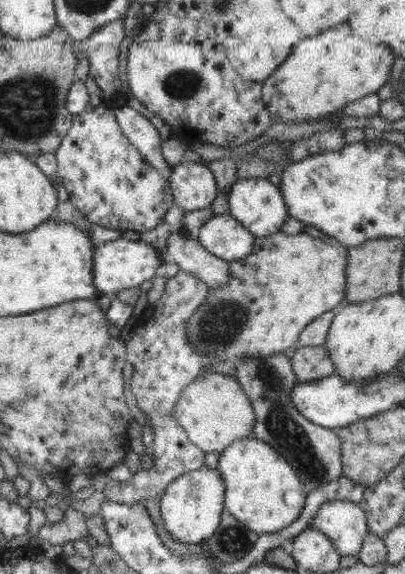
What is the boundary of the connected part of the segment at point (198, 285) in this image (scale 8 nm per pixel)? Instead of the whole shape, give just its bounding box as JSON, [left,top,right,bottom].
[104,270,217,504]

